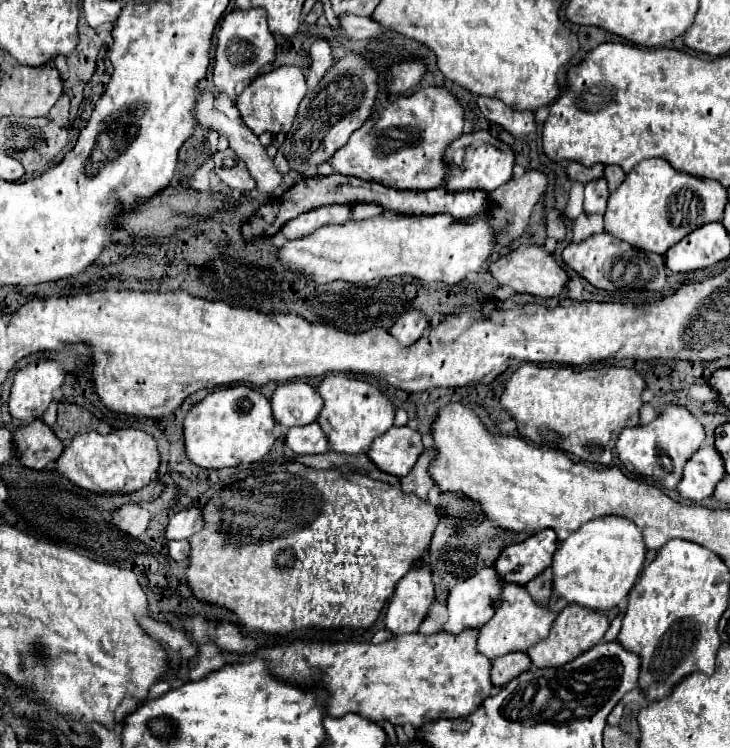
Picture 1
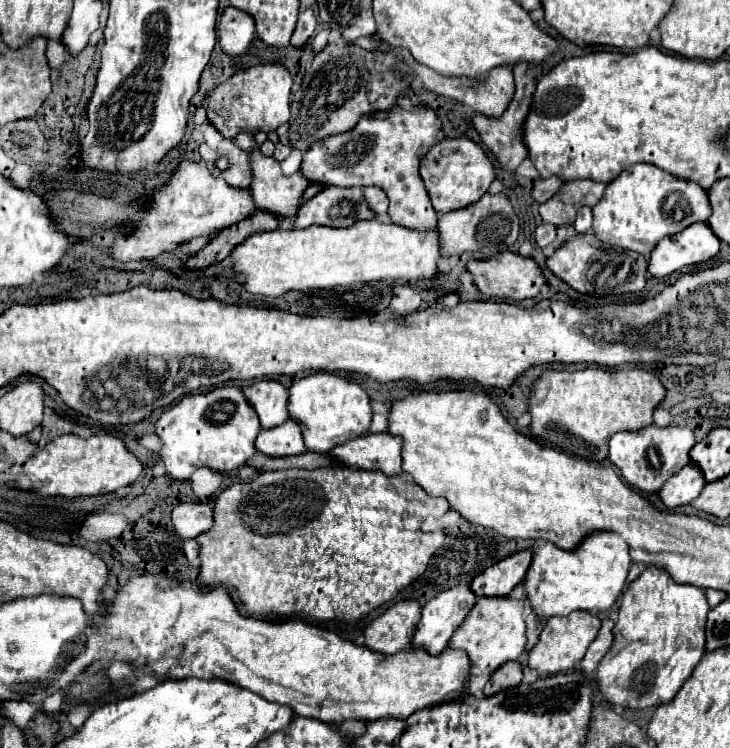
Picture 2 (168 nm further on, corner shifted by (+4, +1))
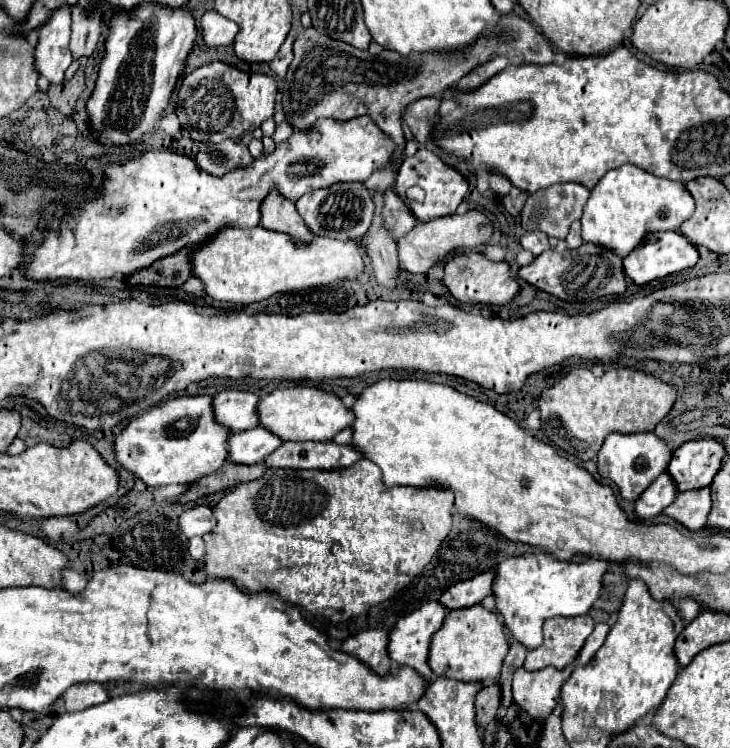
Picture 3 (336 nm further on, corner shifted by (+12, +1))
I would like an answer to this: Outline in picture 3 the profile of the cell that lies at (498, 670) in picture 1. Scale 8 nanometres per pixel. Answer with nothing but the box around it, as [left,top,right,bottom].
[476,684,500,732]

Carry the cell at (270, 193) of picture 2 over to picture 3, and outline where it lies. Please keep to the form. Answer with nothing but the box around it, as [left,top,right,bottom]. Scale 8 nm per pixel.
[262,192,312,242]

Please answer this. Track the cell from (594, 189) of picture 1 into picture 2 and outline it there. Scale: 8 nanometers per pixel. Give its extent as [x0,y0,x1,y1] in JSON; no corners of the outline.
[574,206,592,234]

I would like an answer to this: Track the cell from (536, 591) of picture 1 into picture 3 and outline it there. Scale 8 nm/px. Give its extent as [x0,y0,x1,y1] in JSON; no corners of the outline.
[500,642,526,708]

